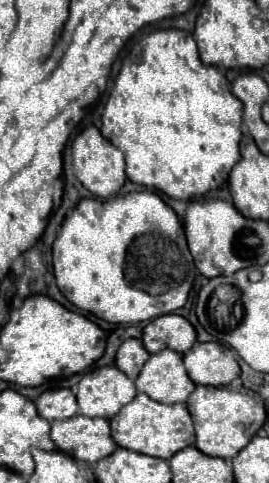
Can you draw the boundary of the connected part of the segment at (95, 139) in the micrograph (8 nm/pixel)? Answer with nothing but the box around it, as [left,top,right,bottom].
[71,124,127,198]

